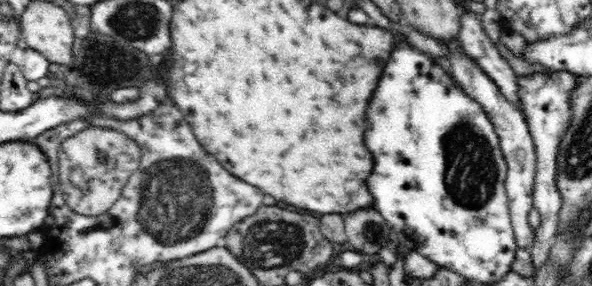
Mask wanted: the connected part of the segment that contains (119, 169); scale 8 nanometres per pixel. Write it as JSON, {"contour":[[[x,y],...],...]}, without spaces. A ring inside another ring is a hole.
{"contour":[[[88,127],[78,131],[60,143],[58,149],[59,184],[63,198],[74,213],[97,215],[107,213],[108,209],[121,197],[122,189],[128,182],[130,174],[139,169],[141,148],[125,133],[102,127]],[[100,153],[106,155],[104,163],[100,161]]]}

